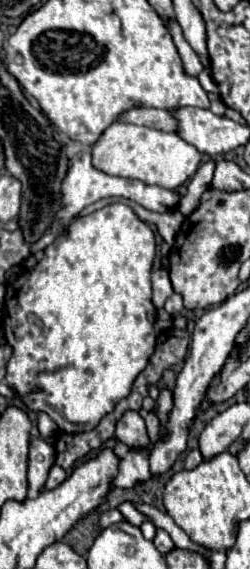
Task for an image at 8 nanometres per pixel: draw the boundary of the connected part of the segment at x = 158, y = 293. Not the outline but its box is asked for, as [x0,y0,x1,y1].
[151,268,173,310]

